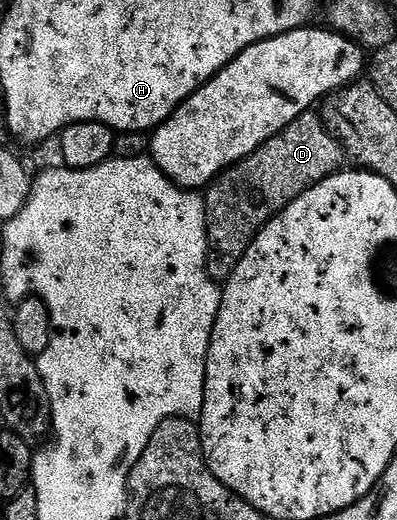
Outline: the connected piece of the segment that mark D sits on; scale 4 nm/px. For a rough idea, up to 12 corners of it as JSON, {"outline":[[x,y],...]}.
{"outline":[[312,110],[205,189],[209,278],[344,164]]}

